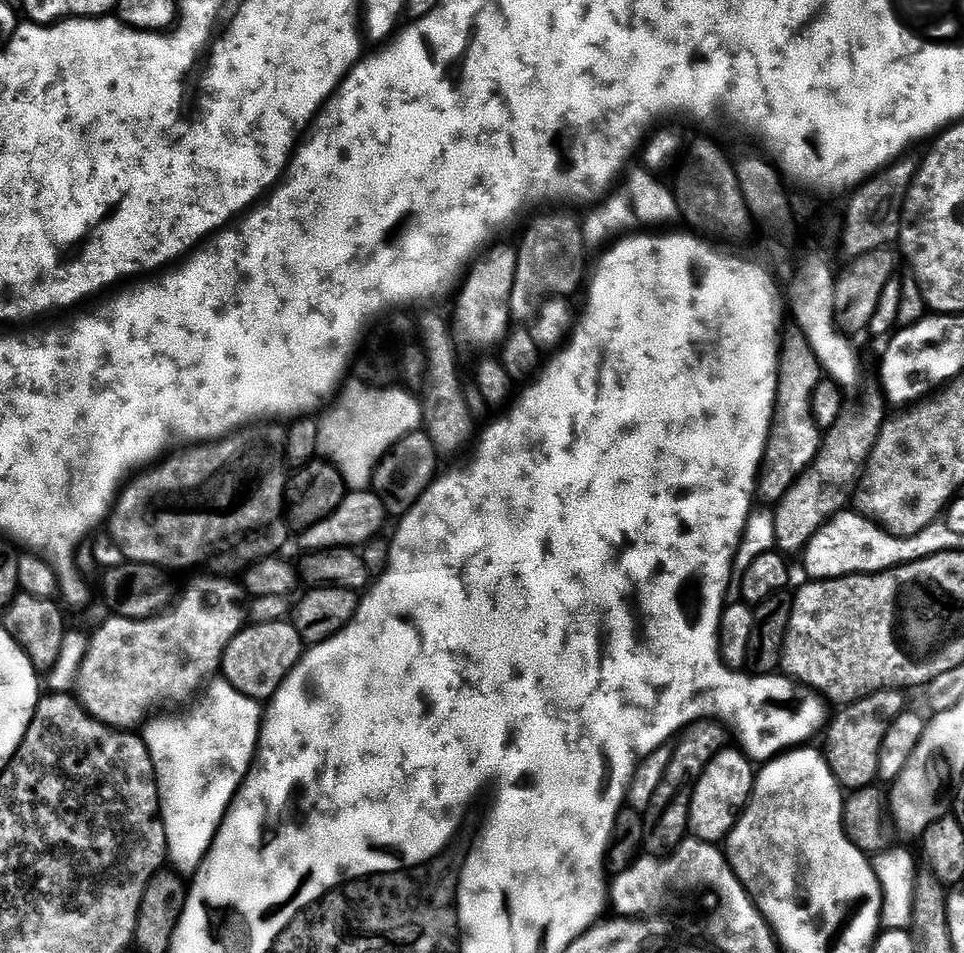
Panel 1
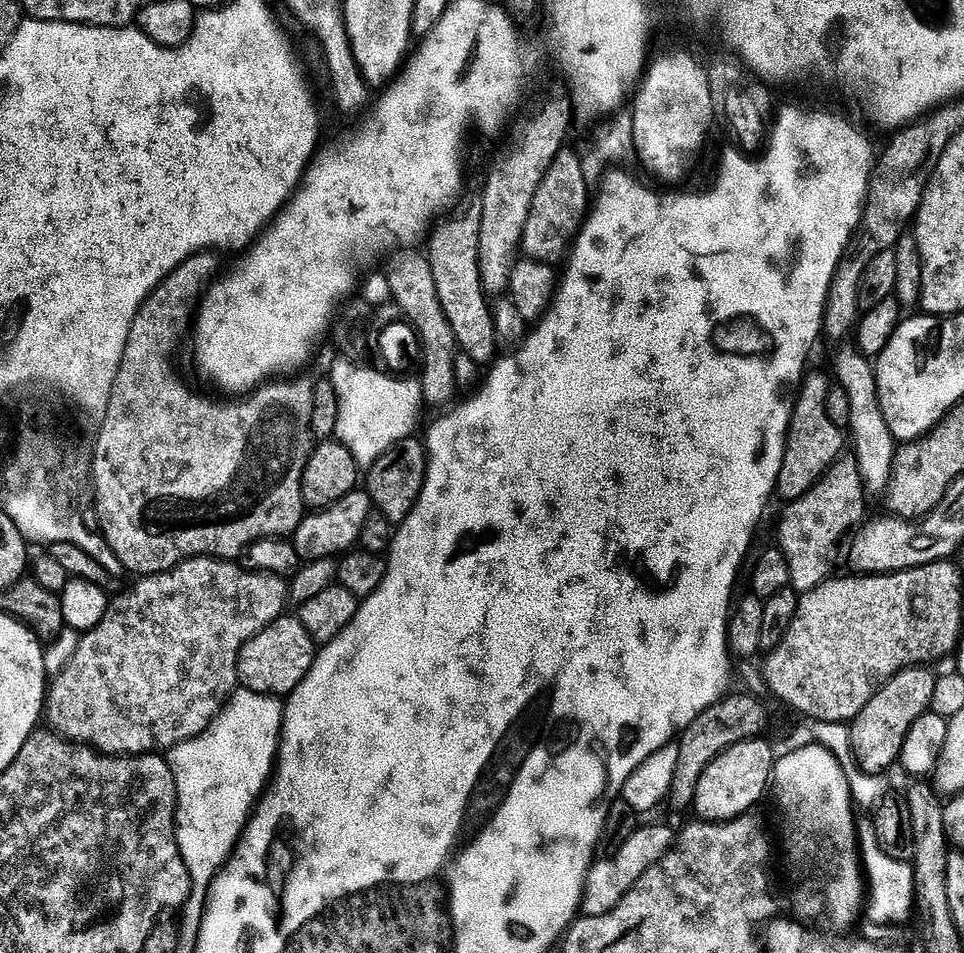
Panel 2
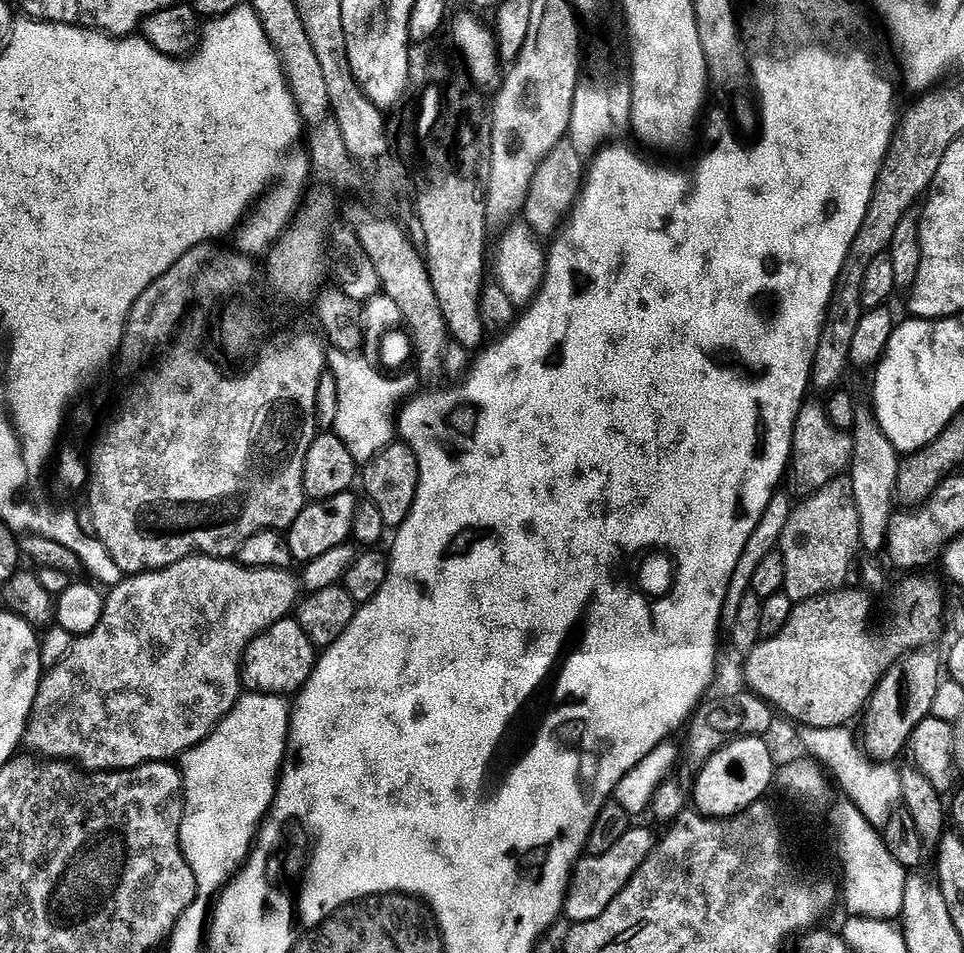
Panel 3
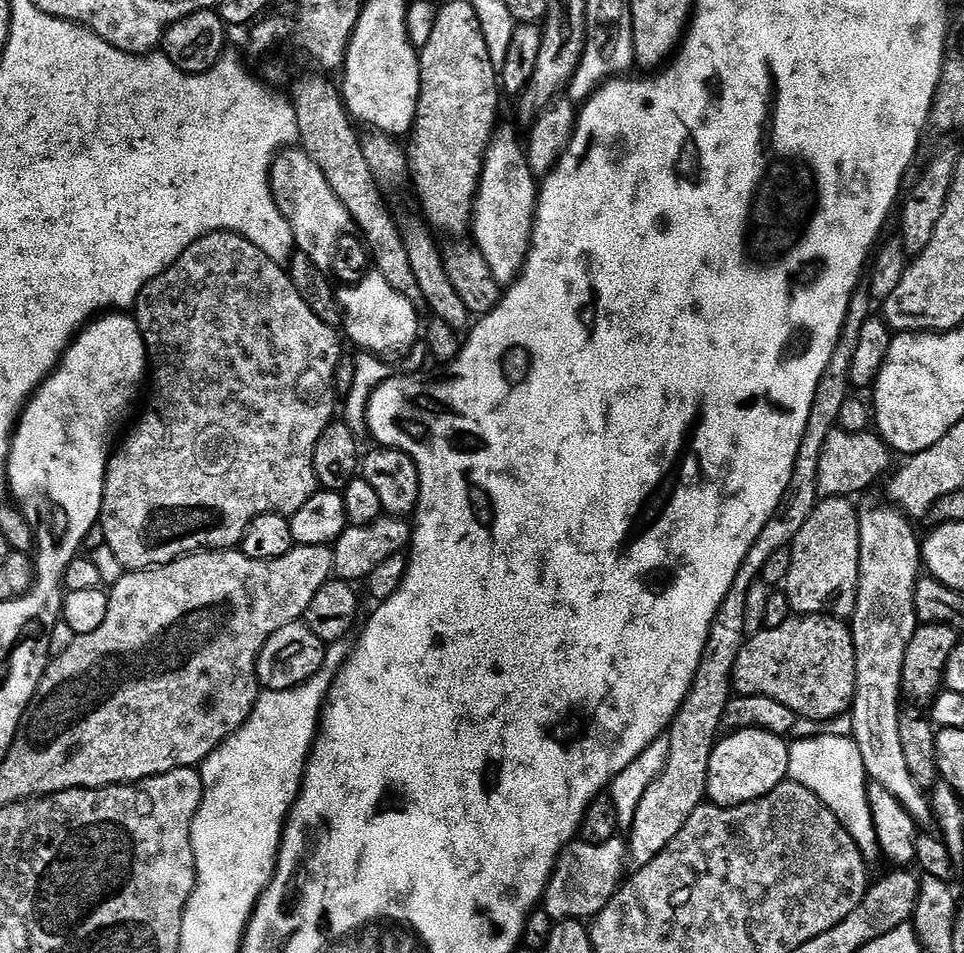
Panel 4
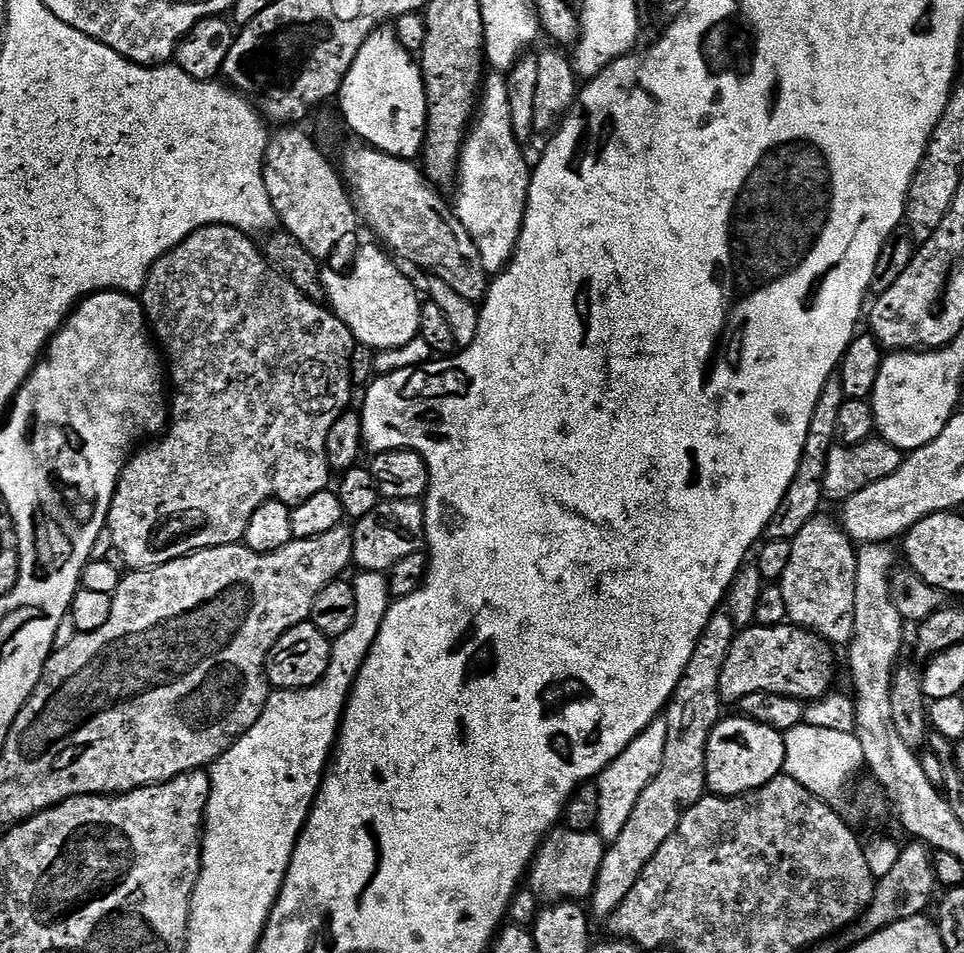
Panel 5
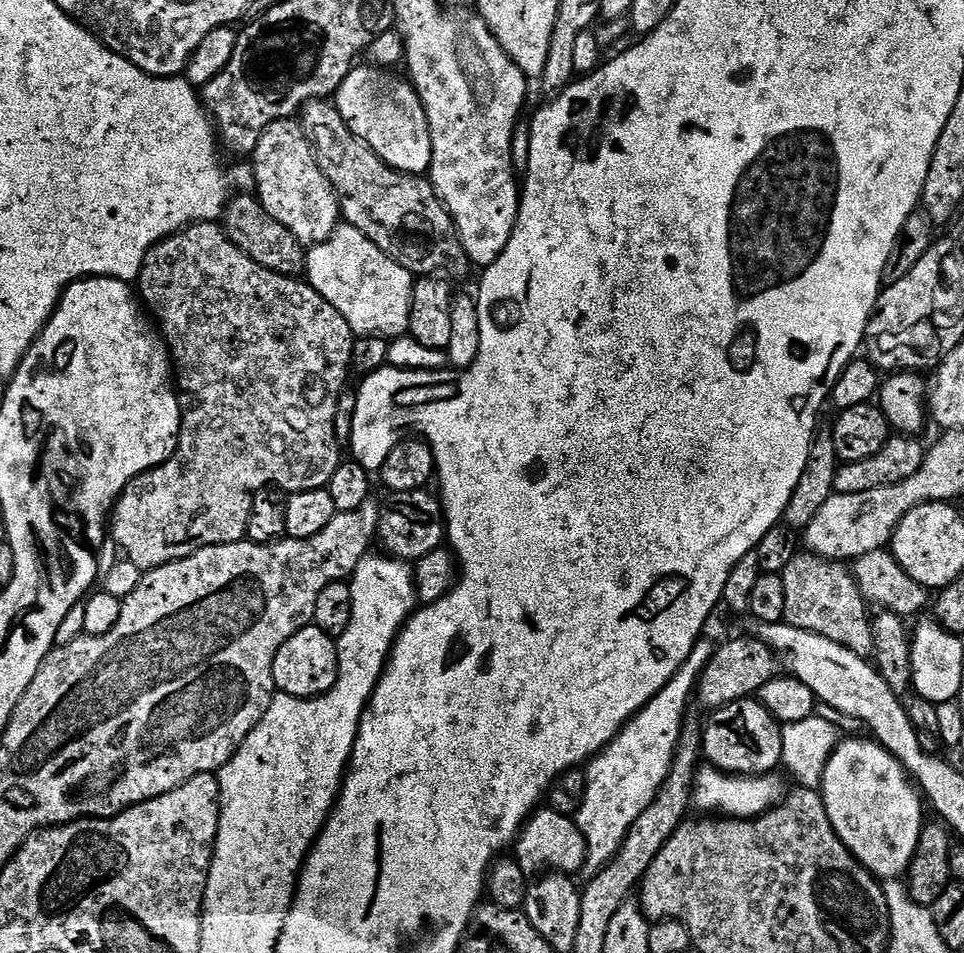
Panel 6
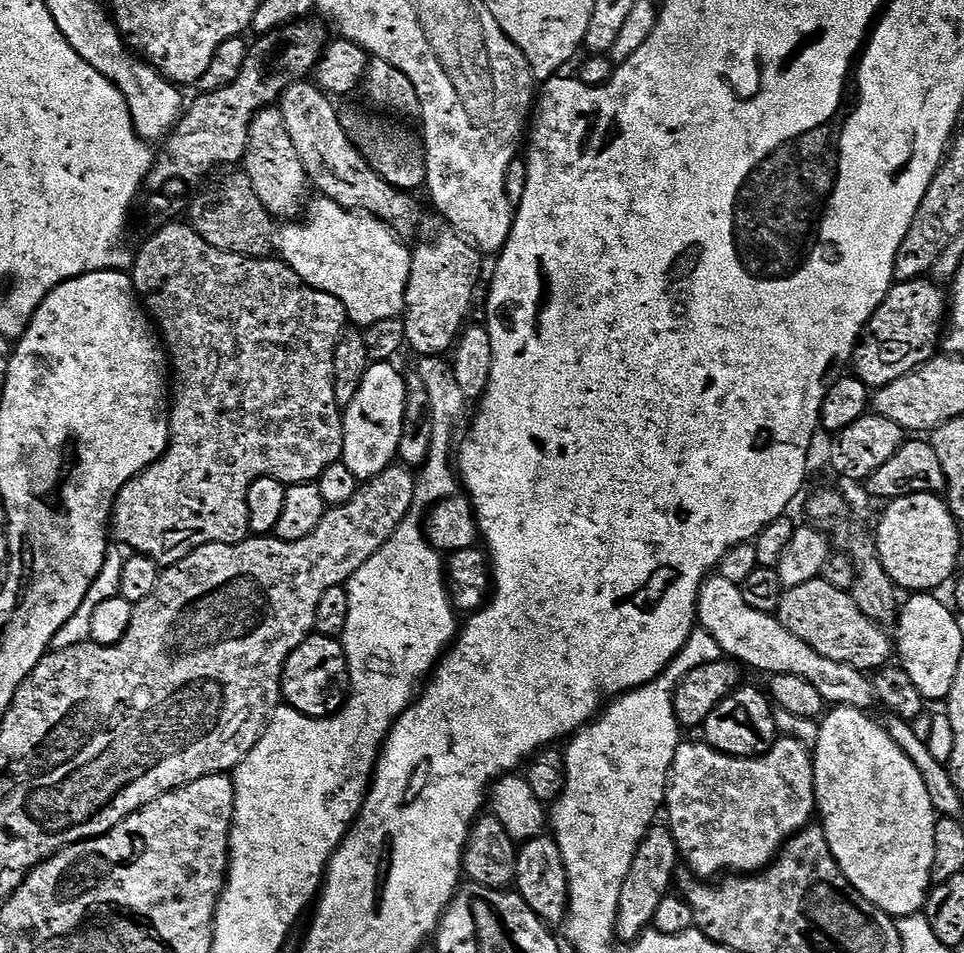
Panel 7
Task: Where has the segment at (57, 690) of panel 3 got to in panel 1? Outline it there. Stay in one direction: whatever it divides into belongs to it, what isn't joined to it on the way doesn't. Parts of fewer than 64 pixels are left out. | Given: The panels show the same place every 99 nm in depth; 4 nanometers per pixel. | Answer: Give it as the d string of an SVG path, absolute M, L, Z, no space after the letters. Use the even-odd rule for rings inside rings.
M224 574L200 576L167 610L147 619L109 615L109 620L88 641L88 653L74 685L74 695L81 707L107 728L136 730L147 725L155 712L188 704L200 691L207 689L221 675L226 648L248 620L244 605L245 589Z

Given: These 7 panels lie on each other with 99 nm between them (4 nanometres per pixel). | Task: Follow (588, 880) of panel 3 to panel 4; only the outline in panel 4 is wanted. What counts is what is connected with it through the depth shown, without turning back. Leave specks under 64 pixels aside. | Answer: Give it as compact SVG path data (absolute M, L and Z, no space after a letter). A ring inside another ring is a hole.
M624 838L607 840L601 844L585 844L583 842L573 842L564 849L564 853L556 860L556 868L552 872L551 878L544 891L542 901L542 911L553 922L562 920L587 921L589 918L595 918L596 915L612 901L615 894L625 879L624 863L629 863L628 841Z

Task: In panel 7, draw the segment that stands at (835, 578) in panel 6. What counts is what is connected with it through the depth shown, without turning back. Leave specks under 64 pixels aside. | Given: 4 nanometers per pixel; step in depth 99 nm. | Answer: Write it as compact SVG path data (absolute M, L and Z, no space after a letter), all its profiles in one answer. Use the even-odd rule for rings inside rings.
M823 578L787 589L780 599L778 619L790 634L802 638L806 646L818 650L824 658L849 664L859 672L875 674L891 661L888 659L893 659L893 637L858 610L851 592L838 590Z

